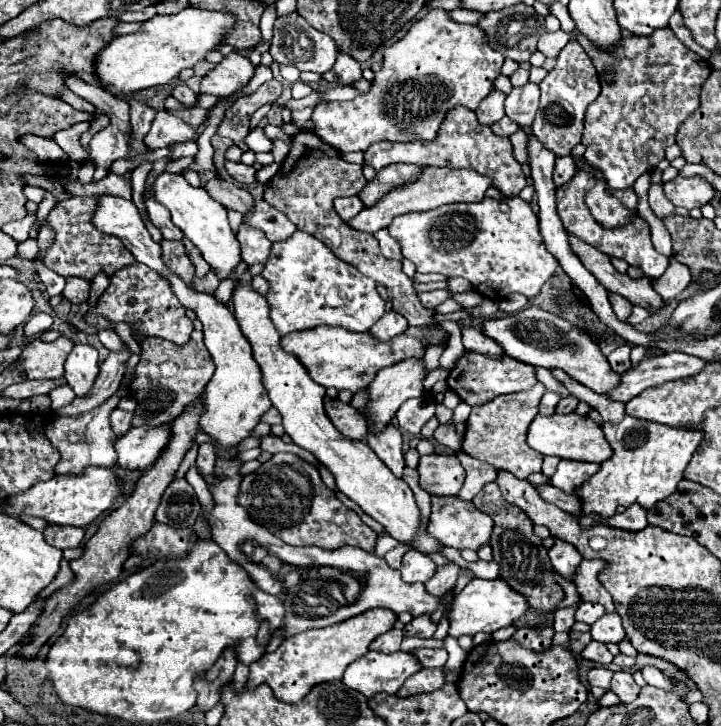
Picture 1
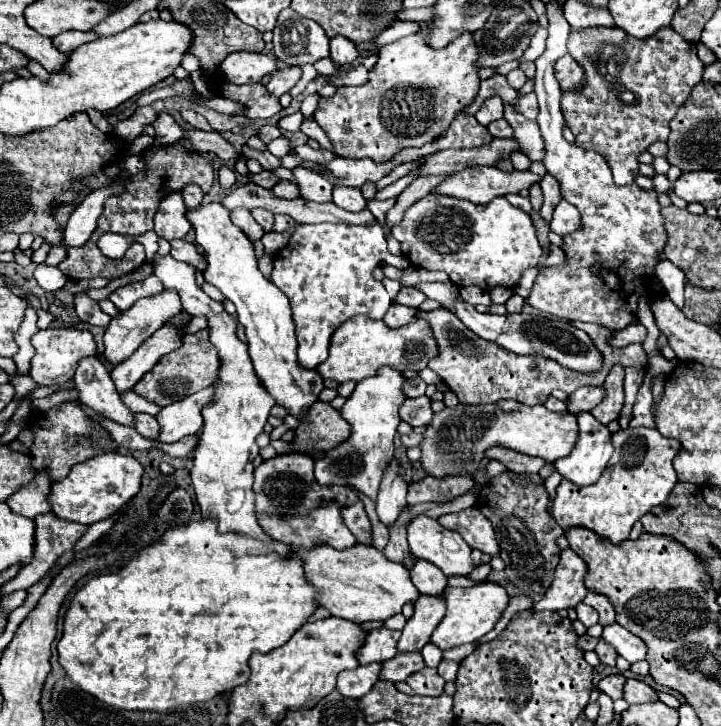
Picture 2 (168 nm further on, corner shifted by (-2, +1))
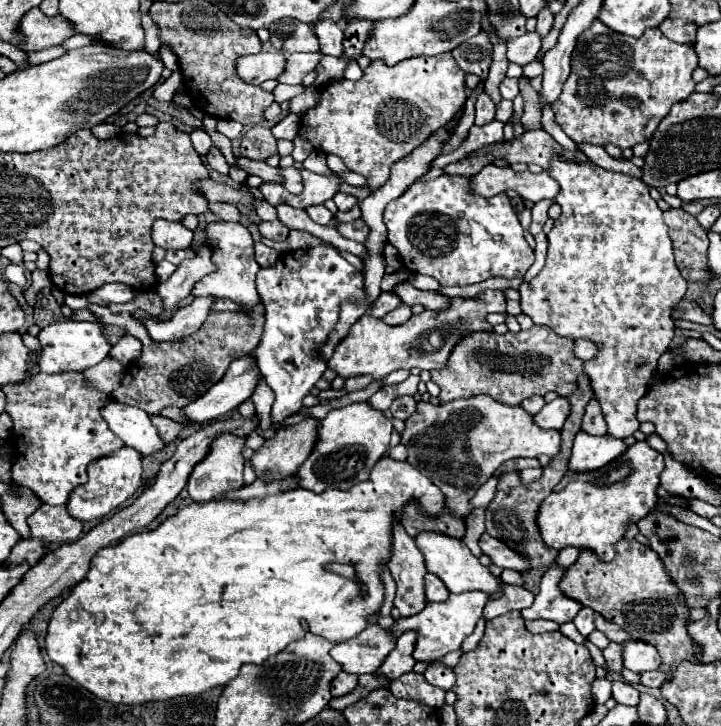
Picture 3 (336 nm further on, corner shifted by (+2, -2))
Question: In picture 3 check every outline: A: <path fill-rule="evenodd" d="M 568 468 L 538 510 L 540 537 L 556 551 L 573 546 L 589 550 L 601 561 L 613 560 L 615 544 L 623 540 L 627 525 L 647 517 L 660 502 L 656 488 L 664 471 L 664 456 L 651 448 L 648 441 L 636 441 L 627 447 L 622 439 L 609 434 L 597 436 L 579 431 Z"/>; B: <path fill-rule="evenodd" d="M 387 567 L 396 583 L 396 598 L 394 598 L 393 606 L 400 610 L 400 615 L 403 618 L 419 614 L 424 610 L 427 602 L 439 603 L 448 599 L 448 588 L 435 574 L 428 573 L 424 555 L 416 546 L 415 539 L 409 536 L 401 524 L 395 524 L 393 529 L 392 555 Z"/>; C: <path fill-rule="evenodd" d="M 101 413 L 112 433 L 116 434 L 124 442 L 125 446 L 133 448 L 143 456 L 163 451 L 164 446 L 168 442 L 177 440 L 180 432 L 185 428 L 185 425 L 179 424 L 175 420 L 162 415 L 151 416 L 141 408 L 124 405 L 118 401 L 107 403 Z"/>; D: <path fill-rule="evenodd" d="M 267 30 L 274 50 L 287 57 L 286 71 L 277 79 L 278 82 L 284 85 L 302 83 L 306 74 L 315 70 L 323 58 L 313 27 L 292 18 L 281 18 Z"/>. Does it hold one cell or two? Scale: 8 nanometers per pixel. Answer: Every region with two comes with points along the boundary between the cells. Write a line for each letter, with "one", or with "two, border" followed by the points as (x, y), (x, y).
A: two, border (627, 447), (616, 458), (596, 469), (584, 472), (573, 472), (569, 469)
B: two, border (427, 572), (424, 576), (424, 590), (428, 601)
C: two, border (151, 416), (152, 424), (166, 443)
D: two, border (319, 51), (294, 52), (286, 56)

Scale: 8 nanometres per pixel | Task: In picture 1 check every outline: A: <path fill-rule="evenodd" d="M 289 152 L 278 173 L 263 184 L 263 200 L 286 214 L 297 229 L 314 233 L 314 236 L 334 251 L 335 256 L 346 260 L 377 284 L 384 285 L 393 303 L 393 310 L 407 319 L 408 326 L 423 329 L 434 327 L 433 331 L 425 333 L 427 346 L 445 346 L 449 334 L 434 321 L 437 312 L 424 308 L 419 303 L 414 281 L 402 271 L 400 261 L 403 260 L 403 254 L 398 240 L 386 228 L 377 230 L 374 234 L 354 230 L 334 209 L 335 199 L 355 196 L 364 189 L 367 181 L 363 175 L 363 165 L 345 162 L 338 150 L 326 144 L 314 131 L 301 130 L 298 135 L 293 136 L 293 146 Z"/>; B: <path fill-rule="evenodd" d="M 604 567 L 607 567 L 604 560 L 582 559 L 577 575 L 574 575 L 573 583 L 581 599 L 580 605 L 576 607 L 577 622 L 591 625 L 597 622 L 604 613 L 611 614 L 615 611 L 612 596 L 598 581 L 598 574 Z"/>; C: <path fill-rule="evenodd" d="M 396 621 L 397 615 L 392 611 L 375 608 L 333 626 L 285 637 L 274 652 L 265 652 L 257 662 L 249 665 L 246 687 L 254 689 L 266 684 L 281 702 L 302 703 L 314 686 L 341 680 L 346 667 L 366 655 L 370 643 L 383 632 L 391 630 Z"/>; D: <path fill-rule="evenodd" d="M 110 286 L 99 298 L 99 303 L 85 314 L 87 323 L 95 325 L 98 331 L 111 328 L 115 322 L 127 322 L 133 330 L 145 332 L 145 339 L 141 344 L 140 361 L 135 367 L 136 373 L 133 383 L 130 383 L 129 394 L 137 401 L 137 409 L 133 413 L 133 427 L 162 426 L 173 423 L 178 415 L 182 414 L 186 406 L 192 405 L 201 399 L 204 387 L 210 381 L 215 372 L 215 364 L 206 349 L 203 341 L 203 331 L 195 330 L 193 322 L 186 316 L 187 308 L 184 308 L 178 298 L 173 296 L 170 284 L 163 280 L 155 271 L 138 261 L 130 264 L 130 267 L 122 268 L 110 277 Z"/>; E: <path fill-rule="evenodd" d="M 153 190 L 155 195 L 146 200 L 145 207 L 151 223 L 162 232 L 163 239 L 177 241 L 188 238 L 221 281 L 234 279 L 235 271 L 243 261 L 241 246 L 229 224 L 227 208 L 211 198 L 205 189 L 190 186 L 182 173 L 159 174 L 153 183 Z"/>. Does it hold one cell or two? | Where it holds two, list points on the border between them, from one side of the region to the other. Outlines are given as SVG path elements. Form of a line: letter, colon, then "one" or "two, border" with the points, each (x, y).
A: two, border (373, 234), (381, 253), (386, 257), (399, 261)
B: two, border (580, 601), (597, 602), (605, 612)
C: one
D: two, border (194, 329), (188, 341), (182, 344), (155, 335), (145, 337)
E: two, border (152, 197), (156, 198), (167, 209), (170, 213), (171, 221), (185, 236)

